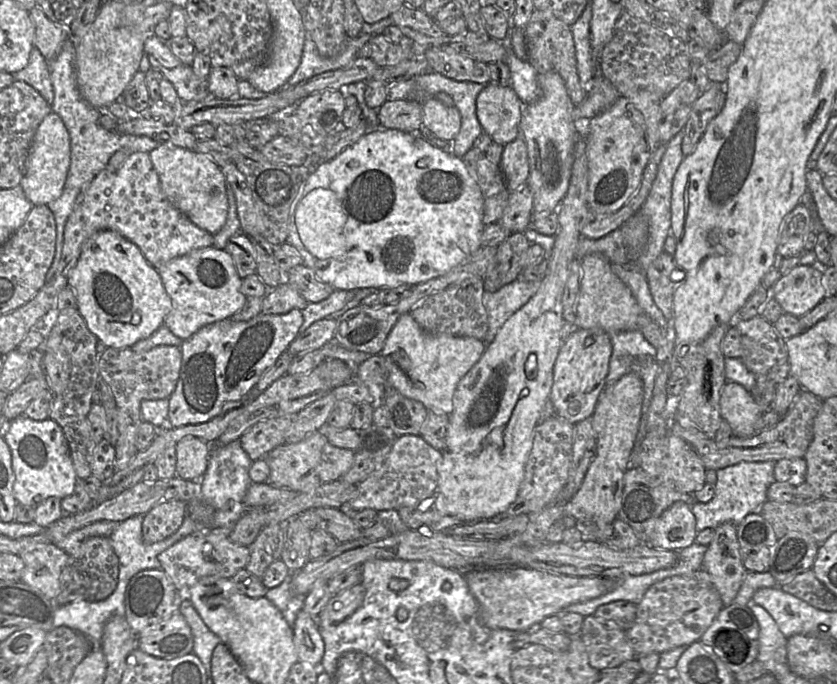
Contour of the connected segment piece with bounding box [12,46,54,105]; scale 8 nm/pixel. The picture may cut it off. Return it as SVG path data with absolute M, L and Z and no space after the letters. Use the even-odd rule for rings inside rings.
M36 46L31 49L26 67L12 74L15 80L28 83L43 96L49 105L52 104L54 90L49 63Z

